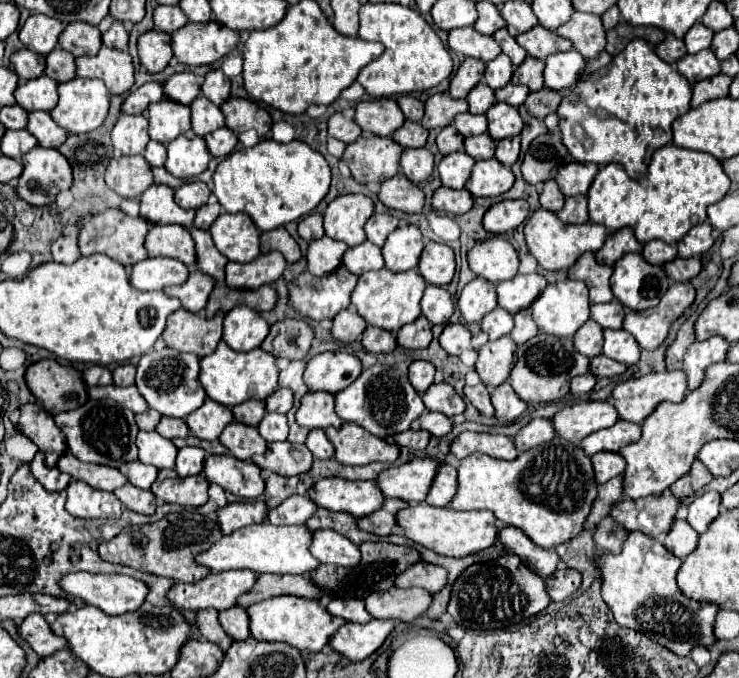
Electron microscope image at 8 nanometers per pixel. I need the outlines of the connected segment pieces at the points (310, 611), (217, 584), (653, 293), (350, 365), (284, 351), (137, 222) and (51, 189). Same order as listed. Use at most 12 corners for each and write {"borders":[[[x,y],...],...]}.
{"borders":[[[274,596],[248,606],[250,632],[320,652],[346,622],[318,600]],[[252,570],[212,572],[174,584],[168,598],[190,610],[236,606],[258,580]],[[640,254],[614,264],[610,286],[624,308],[640,312],[668,290],[662,268]],[[322,352],[308,360],[310,392],[336,394],[362,372],[348,352]],[[304,320],[270,326],[262,350],[300,360],[314,332]],[[120,210],[80,230],[82,256],[100,252],[128,268],[146,258],[148,224]],[[54,148],[22,156],[16,196],[50,206],[72,186],[70,164]]]}

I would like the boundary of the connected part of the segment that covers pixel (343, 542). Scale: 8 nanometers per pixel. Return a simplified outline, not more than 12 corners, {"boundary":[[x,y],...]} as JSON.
{"boundary":[[316,530],[310,552],[322,564],[358,566],[360,548],[334,530]]}

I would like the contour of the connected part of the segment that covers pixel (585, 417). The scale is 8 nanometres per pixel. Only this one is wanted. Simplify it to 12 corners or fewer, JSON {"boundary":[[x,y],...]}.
{"boundary":[[610,400],[582,402],[556,412],[560,438],[580,444],[614,426]]}

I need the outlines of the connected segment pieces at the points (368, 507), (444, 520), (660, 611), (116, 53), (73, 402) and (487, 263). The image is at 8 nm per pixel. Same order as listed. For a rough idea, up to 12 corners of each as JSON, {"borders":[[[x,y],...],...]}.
{"borders":[[[318,480],[318,506],[372,514],[386,500],[374,480]],[[414,504],[398,512],[406,538],[444,556],[498,540],[490,510]],[[630,532],[602,554],[618,626],[678,656],[712,646],[720,606],[682,594],[682,560]],[[102,46],[76,58],[82,78],[104,80],[110,94],[134,84],[130,54]],[[56,360],[26,368],[48,414],[88,400],[82,374]],[[488,238],[468,250],[476,276],[502,282],[516,276],[518,254]]]}

